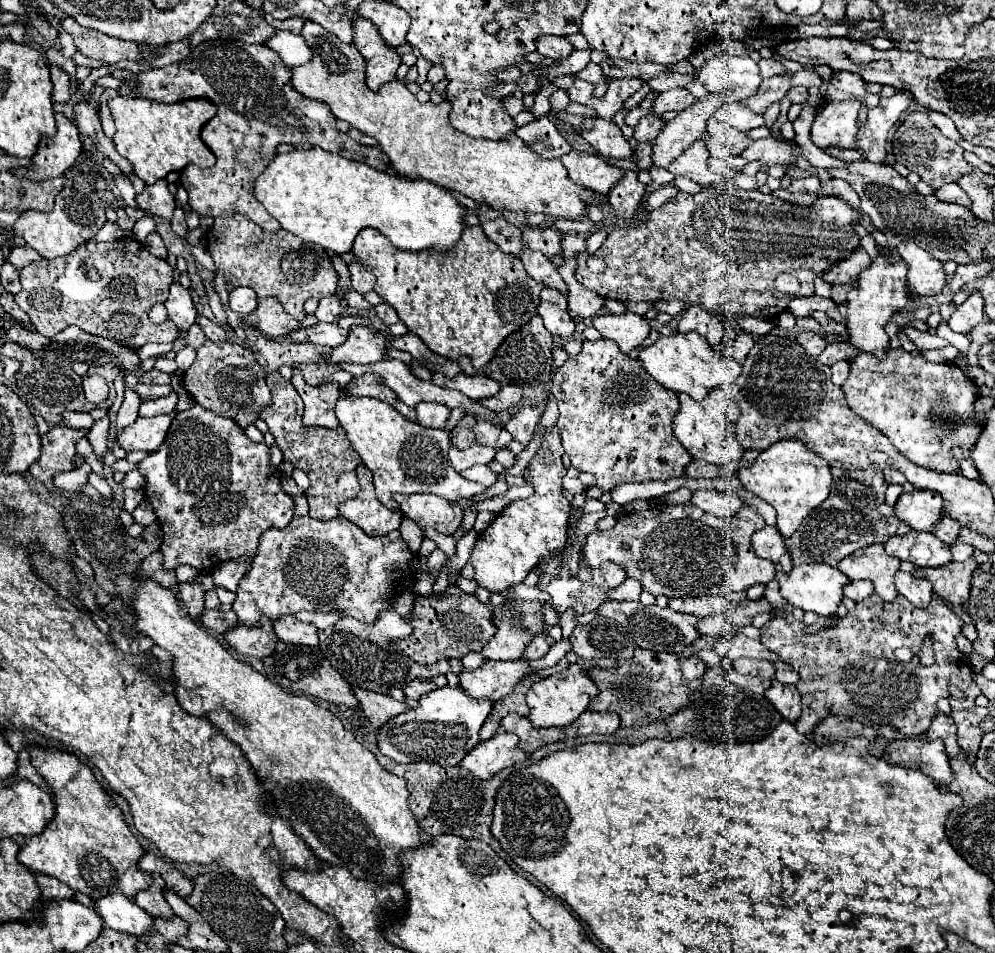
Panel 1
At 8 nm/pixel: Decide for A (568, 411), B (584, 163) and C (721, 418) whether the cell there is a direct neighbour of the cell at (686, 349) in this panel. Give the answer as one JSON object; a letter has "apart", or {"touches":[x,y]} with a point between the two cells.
{"A":{"touches":[654,377]},"B":"apart","C":{"touches":[696,399]}}

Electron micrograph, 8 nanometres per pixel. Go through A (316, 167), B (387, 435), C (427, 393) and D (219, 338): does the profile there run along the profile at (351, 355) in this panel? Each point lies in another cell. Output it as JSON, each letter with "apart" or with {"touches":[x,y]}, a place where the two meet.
{"A":"apart","B":"apart","C":{"touches":[361,363]},"D":"apart"}

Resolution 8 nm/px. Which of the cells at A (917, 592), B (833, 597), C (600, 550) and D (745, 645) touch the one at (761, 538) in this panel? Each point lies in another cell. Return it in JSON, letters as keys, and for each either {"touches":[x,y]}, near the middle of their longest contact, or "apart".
{"A":"apart","B":{"touches":[783,568]},"C":{"touches":[755,550]},"D":"apart"}

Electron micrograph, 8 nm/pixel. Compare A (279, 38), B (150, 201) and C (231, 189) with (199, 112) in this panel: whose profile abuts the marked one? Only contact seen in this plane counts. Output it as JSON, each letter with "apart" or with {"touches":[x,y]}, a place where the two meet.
{"A":"apart","B":{"touches":[156,181]},"C":{"touches":[181,101]}}

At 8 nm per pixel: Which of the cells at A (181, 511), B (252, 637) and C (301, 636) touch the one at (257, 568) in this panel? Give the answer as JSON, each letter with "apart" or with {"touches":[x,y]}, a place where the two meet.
{"A":{"touches":[268,529]},"B":{"touches":[257,622]},"C":{"touches":[283,615]}}

